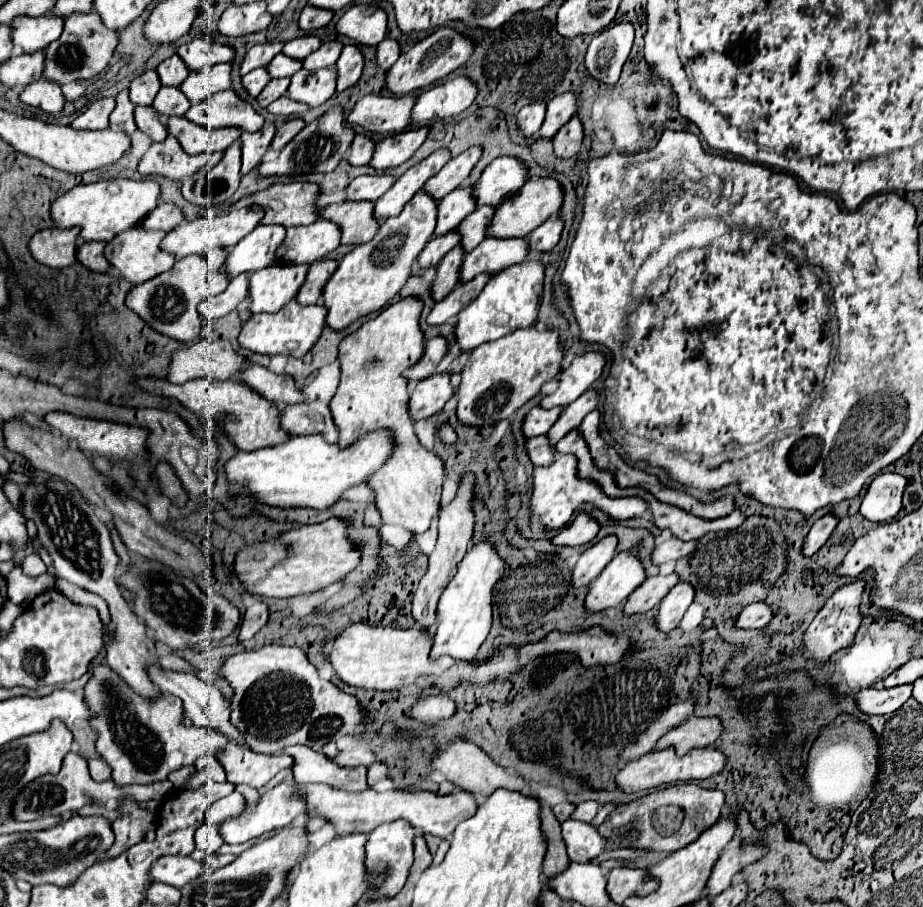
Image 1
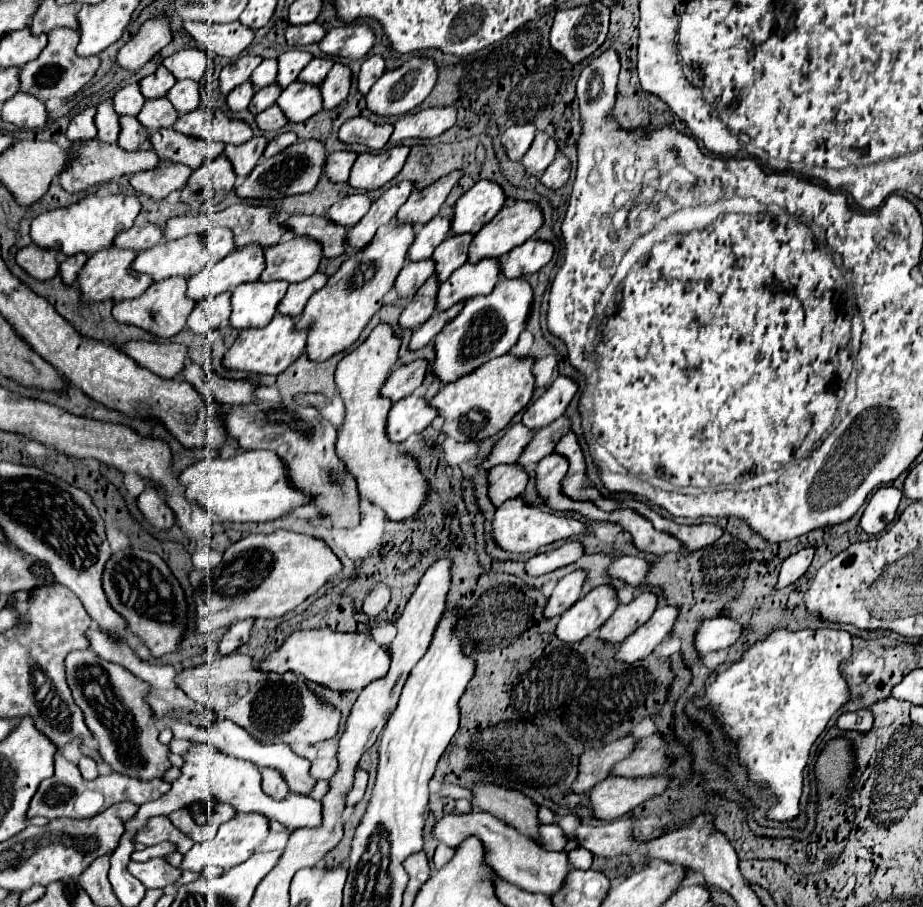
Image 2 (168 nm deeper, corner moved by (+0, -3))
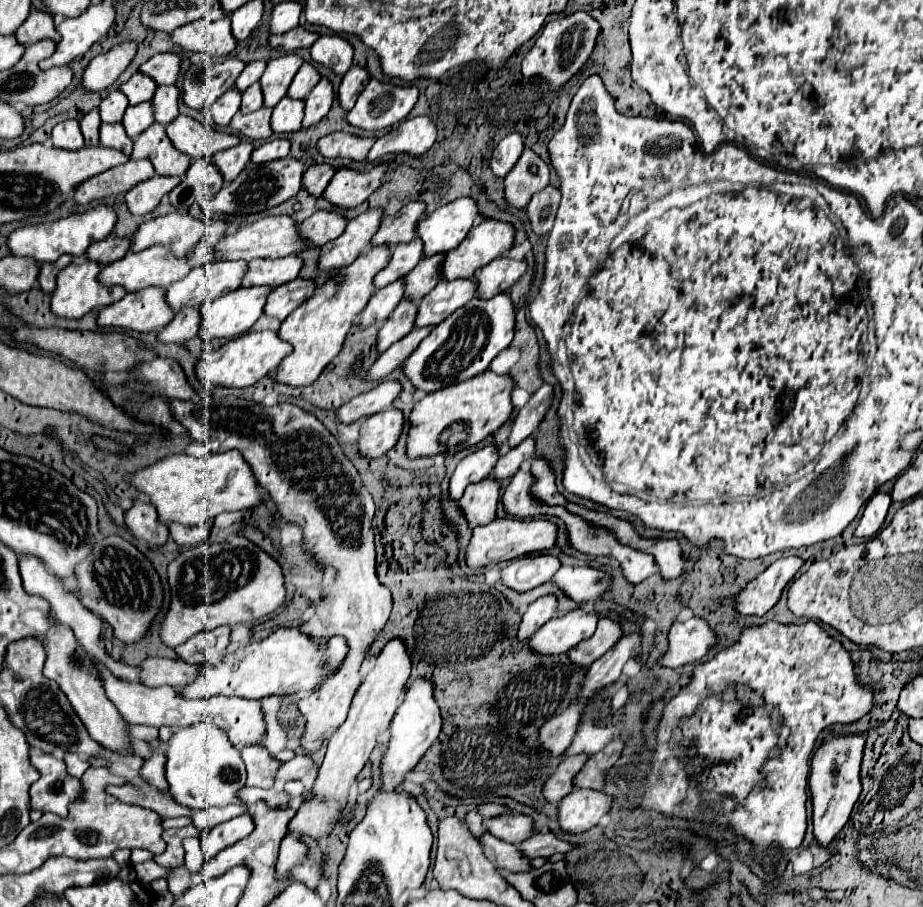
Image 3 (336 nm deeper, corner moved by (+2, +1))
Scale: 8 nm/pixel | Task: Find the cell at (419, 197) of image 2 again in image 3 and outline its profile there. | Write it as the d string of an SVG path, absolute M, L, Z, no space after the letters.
M420 200L408 202L402 210L398 210L392 216L386 216L380 224L380 230L374 234L372 244L400 244L408 242L416 236L418 220L424 216L426 204Z

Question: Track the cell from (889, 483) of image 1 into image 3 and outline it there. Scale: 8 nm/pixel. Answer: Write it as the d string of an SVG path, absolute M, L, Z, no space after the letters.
M876 492L866 502L866 508L864 508L862 518L858 522L858 528L856 528L856 536L860 536L860 538L872 538L872 536L876 536L878 530L882 528L882 524L884 524L884 518L888 514L890 504L892 504L890 494Z

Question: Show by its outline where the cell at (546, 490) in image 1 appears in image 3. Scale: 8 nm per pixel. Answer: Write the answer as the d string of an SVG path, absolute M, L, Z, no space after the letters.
M496 518L490 524L476 526L472 530L472 540L466 550L466 562L474 568L486 564L500 564L522 554L544 552L556 544L558 526L550 520L520 520L520 518Z

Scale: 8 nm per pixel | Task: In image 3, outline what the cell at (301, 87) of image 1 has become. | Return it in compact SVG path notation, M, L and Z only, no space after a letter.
M284 96L272 114L272 130L274 132L294 132L302 128L304 120L304 100L296 100Z

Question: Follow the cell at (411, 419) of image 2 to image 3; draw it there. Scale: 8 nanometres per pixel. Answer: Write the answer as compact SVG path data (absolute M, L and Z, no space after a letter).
M390 408L366 418L360 426L358 448L360 454L366 458L384 456L390 448L396 446L404 430L404 416L402 410Z

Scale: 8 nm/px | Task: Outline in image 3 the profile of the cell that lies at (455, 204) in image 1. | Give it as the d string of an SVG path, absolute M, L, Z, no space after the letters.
M420 238L394 246L392 260L380 274L376 274L376 288L382 288L400 276L406 276L422 260L422 256L424 256L424 244Z

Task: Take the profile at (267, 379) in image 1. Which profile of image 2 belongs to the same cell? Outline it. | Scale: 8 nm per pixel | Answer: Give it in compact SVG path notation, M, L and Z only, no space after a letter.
M194 364L186 366L180 372L180 378L190 382L190 384L194 380L194 388L204 398L212 398L218 404L248 404L248 402L254 402L252 394L256 390L256 386L250 384L248 380L244 380L244 382L240 382L240 380L224 380L224 378L210 372L210 374L206 374L206 382L204 382L204 372Z

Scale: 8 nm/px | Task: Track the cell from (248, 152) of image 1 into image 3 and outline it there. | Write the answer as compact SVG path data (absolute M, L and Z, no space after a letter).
M240 142L234 148L228 148L228 150L222 150L222 152L214 154L214 164L226 176L226 182L234 180L244 170L246 162L250 160L252 150L254 150L252 142Z

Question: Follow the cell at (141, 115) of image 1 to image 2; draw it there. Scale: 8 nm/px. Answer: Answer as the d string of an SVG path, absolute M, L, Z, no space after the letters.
M122 116L118 122L120 122L118 146L122 146L126 152L150 148L150 140L148 140L150 134L146 128L142 128L142 124L134 116Z

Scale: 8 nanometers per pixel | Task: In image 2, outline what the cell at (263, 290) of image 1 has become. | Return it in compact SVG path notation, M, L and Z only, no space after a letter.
M248 282L240 284L230 298L230 326L236 330L262 328L276 314L276 306L286 294L284 282Z

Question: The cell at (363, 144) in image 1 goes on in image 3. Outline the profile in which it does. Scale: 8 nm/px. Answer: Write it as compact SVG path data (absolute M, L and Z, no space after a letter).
M312 164L312 166L304 172L302 184L304 184L304 188L306 188L310 194L320 196L320 194L326 190L326 186L328 186L328 182L332 180L334 174L336 174L336 168L330 166L330 164Z

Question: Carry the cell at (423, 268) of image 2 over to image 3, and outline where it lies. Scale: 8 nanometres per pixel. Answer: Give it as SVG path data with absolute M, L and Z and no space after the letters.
M398 278L394 280L392 284L380 288L374 292L372 300L368 302L368 306L364 308L362 316L360 316L360 324L362 326L368 326L368 324L374 324L374 322L384 322L390 312L400 304L400 300L404 298L404 288L406 288L406 282L404 278Z

